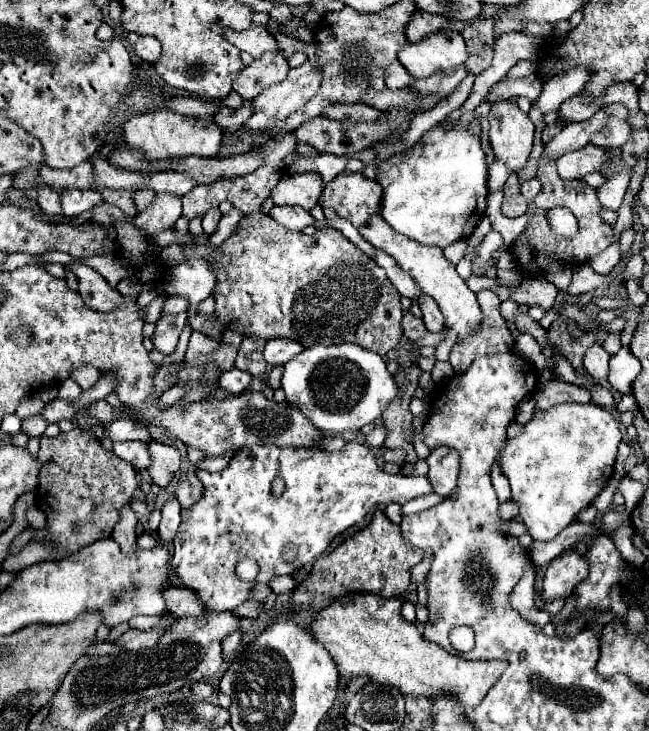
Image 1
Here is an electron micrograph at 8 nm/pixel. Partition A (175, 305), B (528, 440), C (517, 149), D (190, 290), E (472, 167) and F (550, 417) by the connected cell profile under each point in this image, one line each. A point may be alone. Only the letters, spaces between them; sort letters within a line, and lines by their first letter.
A
B F
C
D
E

